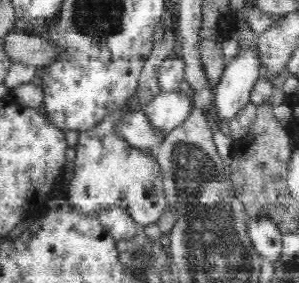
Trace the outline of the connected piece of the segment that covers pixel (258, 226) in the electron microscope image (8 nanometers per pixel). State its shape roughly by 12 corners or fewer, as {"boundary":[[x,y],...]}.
{"boundary":[[250,219],[262,260],[281,260],[283,235],[272,220]]}

